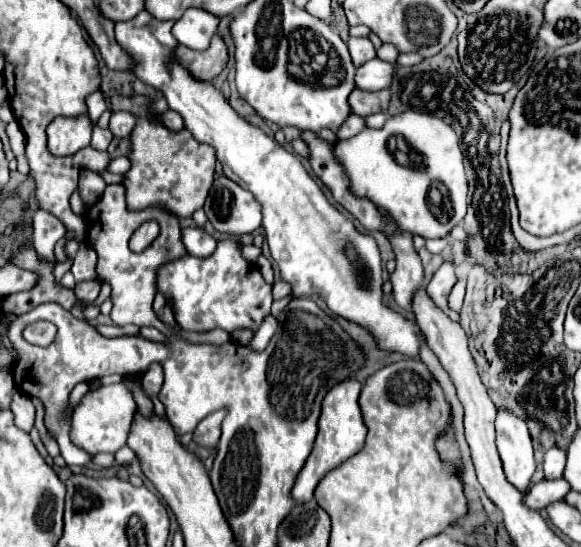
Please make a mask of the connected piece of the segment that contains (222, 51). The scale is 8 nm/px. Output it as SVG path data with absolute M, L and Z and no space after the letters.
M219 33L213 35L211 45L205 51L189 51L187 47L177 47L175 51L177 61L191 71L193 77L201 81L215 79L229 61L229 51Z

